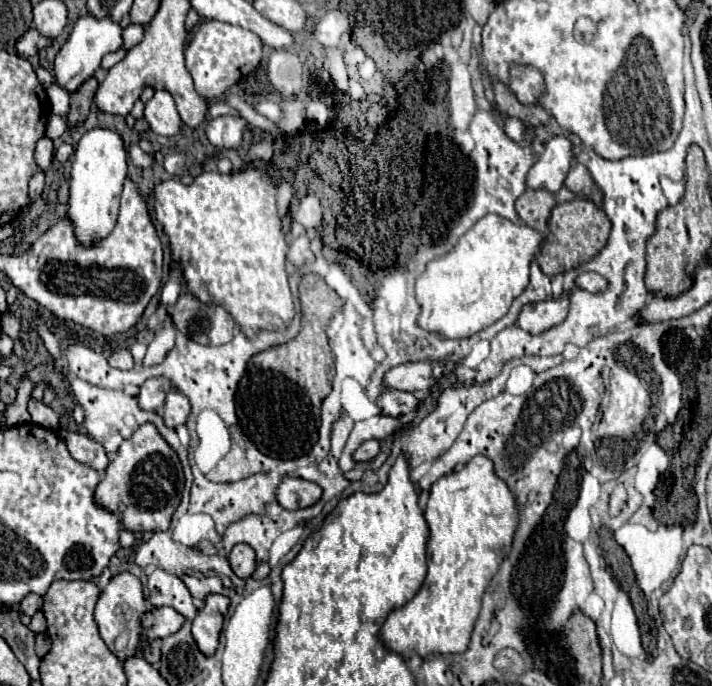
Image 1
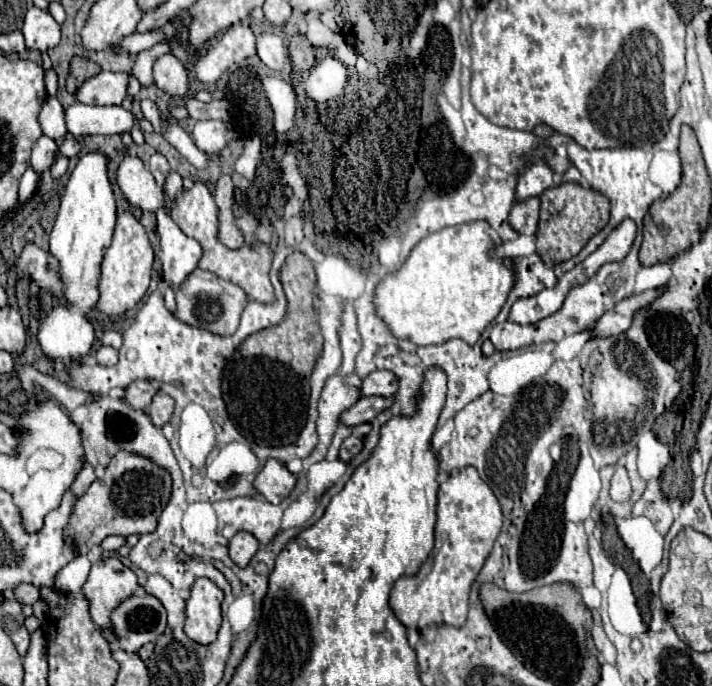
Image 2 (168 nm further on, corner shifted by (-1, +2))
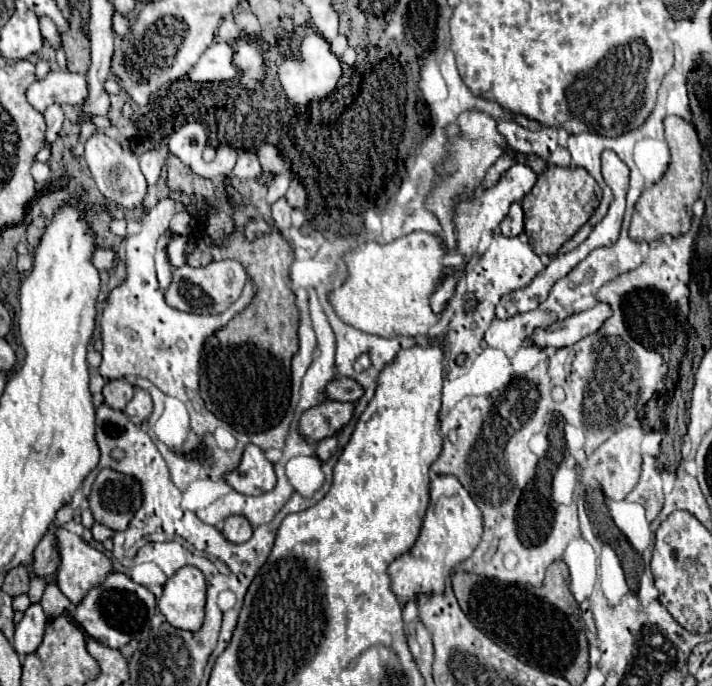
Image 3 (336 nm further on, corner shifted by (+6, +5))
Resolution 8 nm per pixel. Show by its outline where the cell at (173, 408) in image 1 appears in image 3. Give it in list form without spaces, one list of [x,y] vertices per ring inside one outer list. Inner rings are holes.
[[[136,389],[134,397],[128,401],[126,409],[124,409],[126,417],[130,417],[130,421],[134,421],[136,425],[142,425],[150,413],[152,413],[152,399],[144,389]]]

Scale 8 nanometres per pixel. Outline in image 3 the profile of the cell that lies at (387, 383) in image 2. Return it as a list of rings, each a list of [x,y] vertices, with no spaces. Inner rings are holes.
[[[336,377],[332,379],[326,389],[324,389],[324,395],[328,399],[334,399],[334,401],[342,401],[342,403],[354,403],[362,397],[362,387],[354,381],[354,379],[348,379],[348,377]]]

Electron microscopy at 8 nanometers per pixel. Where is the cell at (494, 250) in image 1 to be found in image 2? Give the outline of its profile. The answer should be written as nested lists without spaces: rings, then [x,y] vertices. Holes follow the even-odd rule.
[[[487,220],[451,226],[427,236],[413,248],[407,262],[377,286],[377,314],[389,324],[391,332],[397,338],[409,338],[419,346],[443,344],[451,338],[461,338],[467,344],[475,344],[481,338],[481,332],[497,318],[509,296],[509,288],[513,288],[513,284],[517,282],[517,272],[513,272],[513,260],[499,256],[497,248],[499,244],[495,244],[489,236]]]

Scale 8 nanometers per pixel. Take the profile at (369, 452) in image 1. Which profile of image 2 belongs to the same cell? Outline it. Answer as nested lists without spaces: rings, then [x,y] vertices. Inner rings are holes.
[[[349,436],[345,438],[345,442],[341,444],[341,450],[339,450],[339,458],[349,462],[353,456],[357,456],[359,452],[363,450],[363,440],[357,438],[357,436]]]

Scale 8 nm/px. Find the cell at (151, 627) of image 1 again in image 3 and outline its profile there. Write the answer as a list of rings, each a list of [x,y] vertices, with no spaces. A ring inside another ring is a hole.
[[[112,571],[104,583],[94,585],[78,605],[68,609],[68,615],[80,629],[84,629],[98,643],[112,649],[120,649],[130,639],[146,633],[150,629],[148,623],[154,617],[154,613],[156,613],[154,595],[144,585],[134,583],[128,575],[118,571]]]

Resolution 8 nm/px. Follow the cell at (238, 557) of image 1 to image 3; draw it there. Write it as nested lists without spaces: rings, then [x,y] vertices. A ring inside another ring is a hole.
[[[230,515],[226,519],[226,523],[224,523],[222,533],[232,543],[244,543],[244,541],[248,541],[252,537],[252,525],[242,515]]]

